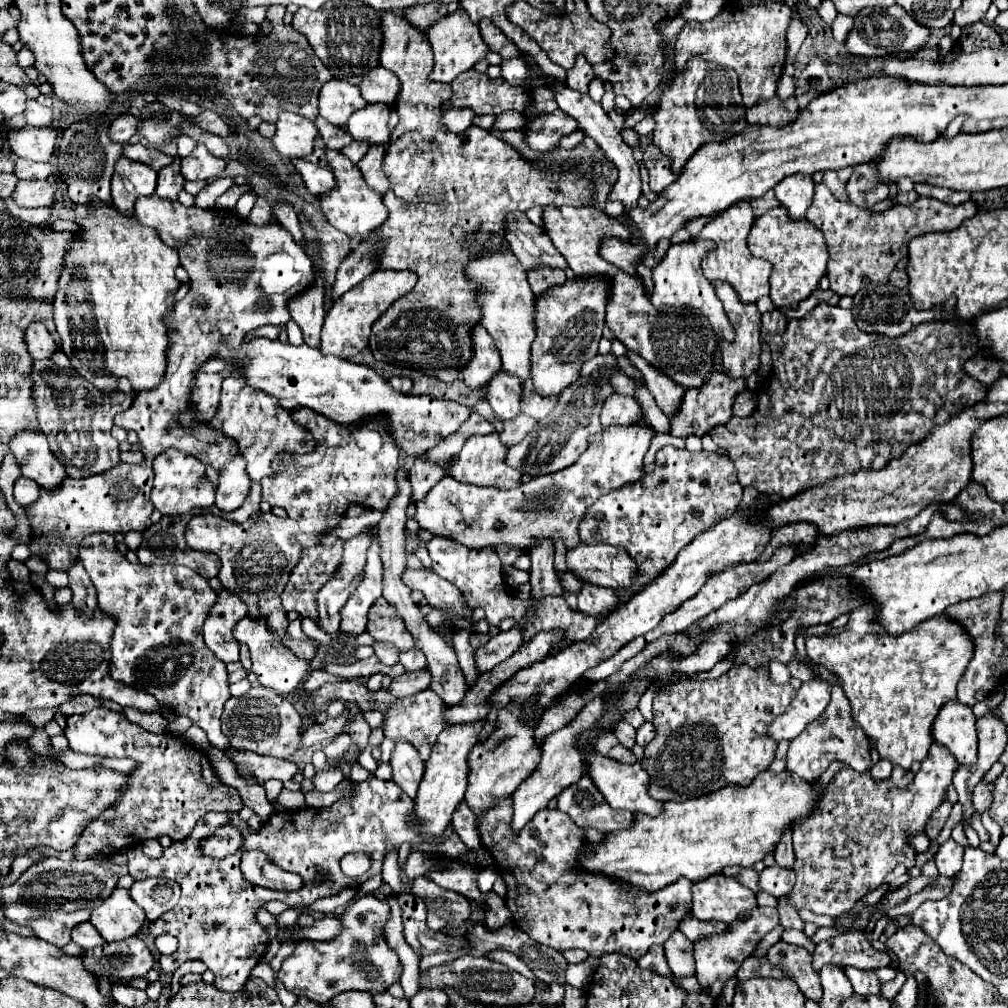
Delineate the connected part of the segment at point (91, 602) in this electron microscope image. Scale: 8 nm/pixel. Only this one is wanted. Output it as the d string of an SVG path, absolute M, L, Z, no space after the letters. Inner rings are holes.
M79 558L71 564L71 568L67 570L67 576L69 576L69 588L73 590L75 608L81 608L83 614L91 614L91 608L97 606L97 594Z

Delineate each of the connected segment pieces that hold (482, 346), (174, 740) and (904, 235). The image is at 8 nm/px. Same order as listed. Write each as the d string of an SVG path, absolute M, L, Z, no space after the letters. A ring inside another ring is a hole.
M477 326L473 330L473 342L475 342L475 354L467 368L463 370L463 382L469 388L485 388L487 382L499 372L499 350L487 330L483 326Z
M95 708L87 714L73 714L67 718L65 724L65 738L69 740L69 748L75 752L83 752L83 754L101 754L101 756L109 756L109 758L133 758L139 764L135 766L135 770L129 774L129 786L123 792L123 798L119 798L119 802L111 808L107 808L101 818L97 818L95 822L91 822L91 826L87 826L75 846L75 854L107 854L107 840L109 838L121 838L121 846L125 842L139 842L139 840L147 840L147 838L159 838L163 834L167 834L171 840L183 840L187 838L187 834L191 834L193 826L197 824L197 820L201 816L205 816L207 812L219 812L219 810L235 810L239 812L243 808L243 802L239 798L239 792L235 788L227 788L225 784L219 782L213 766L209 764L207 756L199 750L195 750L193 746L185 744L185 740L181 736L175 736L171 732L163 732L163 734L151 734L145 728L129 722L121 712L115 710L107 710L107 708Z
M827 170L823 174L823 184L815 184L813 206L807 210L807 220L815 224L825 236L829 252L827 278L831 282L831 290L839 296L855 296L867 282L875 286L887 284L889 274L895 270L895 264L907 256L907 242L911 238L927 232L955 230L963 220L975 216L977 212L977 204L971 200L961 206L951 206L925 196L919 196L909 206L895 204L881 214L865 212L853 204L843 204L849 202L845 184L851 174L853 170Z

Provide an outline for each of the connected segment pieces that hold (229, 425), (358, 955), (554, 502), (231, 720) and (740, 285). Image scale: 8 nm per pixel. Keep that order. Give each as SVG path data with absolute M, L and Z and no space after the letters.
M235 370L223 382L219 410L213 416L211 426L215 426L229 438L237 440L237 446L247 460L249 478L257 480L257 482L271 474L271 460L277 452L289 450L295 454L307 454L307 452L315 450L313 436L291 418L291 412L287 408L283 408L277 398L251 390L251 386L245 384L243 370Z
M363 894L361 898L351 902L347 910L339 916L343 926L339 936L325 942L301 940L295 946L293 954L283 960L279 978L285 988L289 992L295 992L297 996L305 996L321 1004L347 990L359 990L369 994L387 992L389 986L399 982L403 972L399 956L387 946L383 936L389 914L389 904L375 898L373 894Z
M609 426L603 430L603 434L595 434L595 438L589 440L589 448L579 456L579 460L559 472L535 476L525 486L513 490L501 490L501 488L487 488L487 486L469 486L463 482L457 482L451 476L445 476L437 482L437 486L427 494L423 502L417 502L415 520L423 530L429 530L433 536L445 536L451 538L467 548L481 550L481 548L495 548L495 546L511 546L521 552L533 550L541 540L557 542L561 540L567 550L581 544L579 538L579 524L587 510L593 506L593 502L611 490L619 490L625 484L639 482L645 474L643 470L643 456L649 450L651 438L655 436L653 426Z
M253 686L247 694L227 700L227 706L223 706L221 730L229 738L231 748L251 750L255 754L265 756L289 758L299 748L303 722L299 712L295 712L295 706L287 698L275 694L275 690Z
M737 202L733 206L729 206L727 210L723 210L715 220L711 220L697 236L697 240L711 240L715 242L715 250L711 254L707 254L707 258L703 258L701 262L701 270L703 276L709 282L715 280L725 280L729 282L735 292L739 294L739 298L743 302L755 302L761 296L769 294L769 274L771 274L771 262L763 260L763 258L755 258L749 250L747 250L747 234L751 230L755 216L751 212L749 202Z

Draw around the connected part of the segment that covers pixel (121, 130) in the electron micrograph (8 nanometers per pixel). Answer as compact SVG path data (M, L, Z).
M131 114L131 118L115 118L107 130L109 138L113 138L113 142L127 142L133 134L137 132L137 118Z

